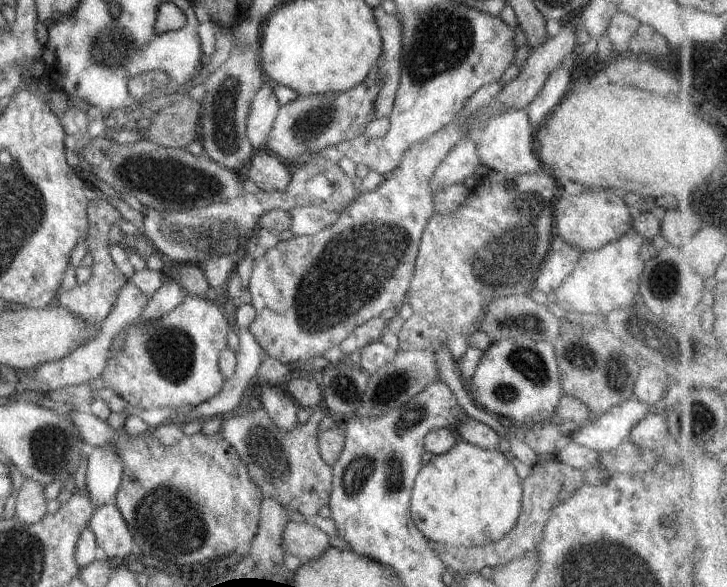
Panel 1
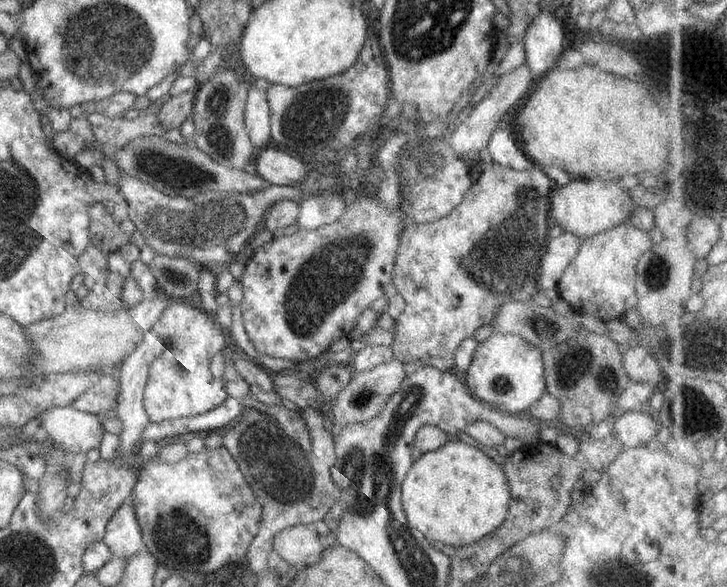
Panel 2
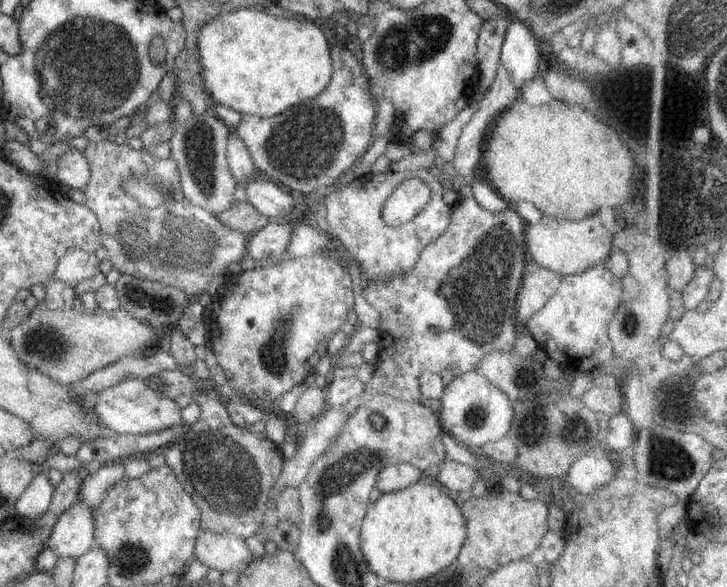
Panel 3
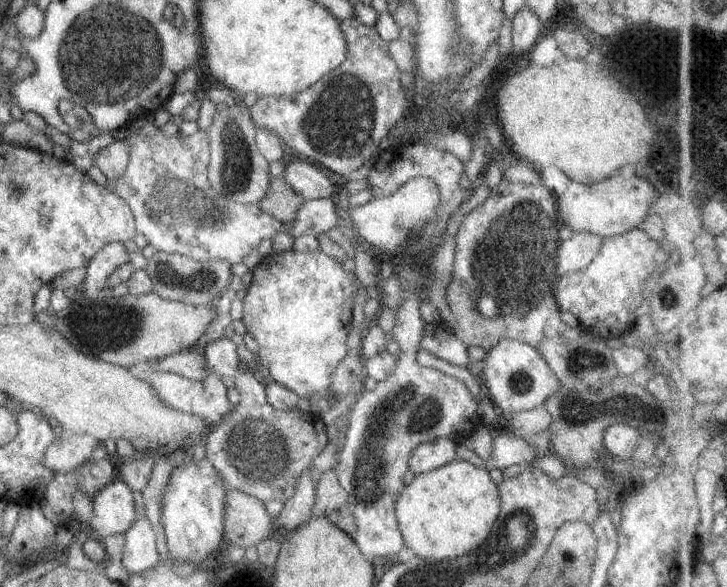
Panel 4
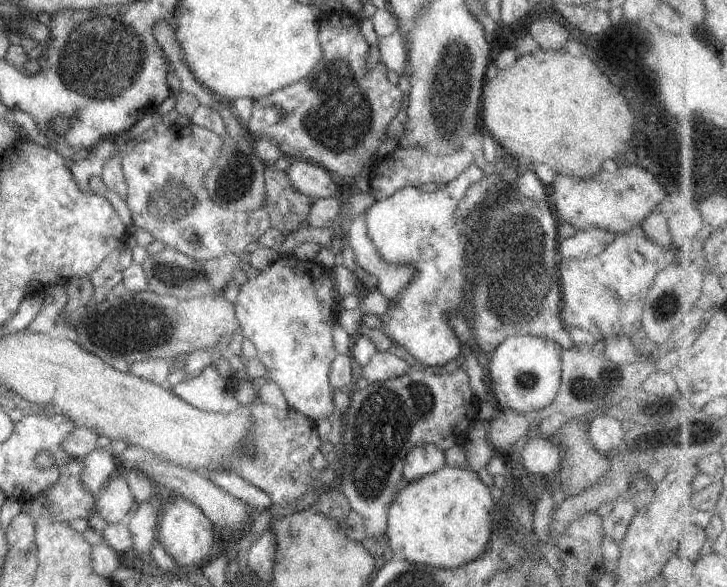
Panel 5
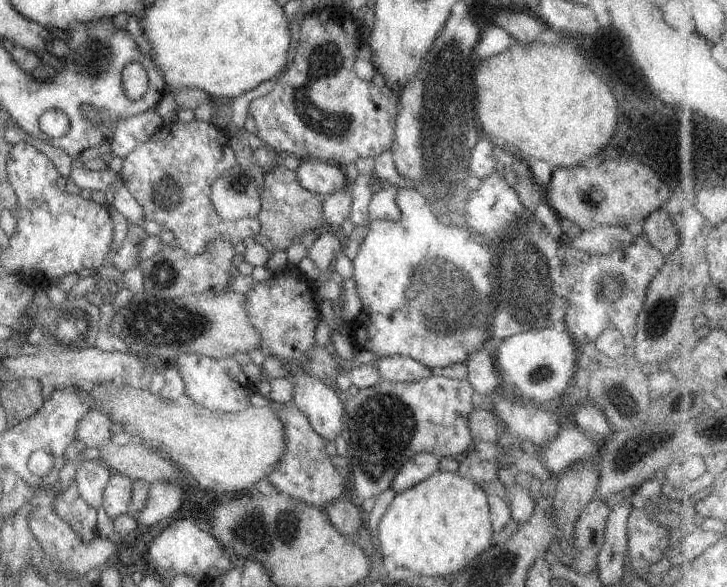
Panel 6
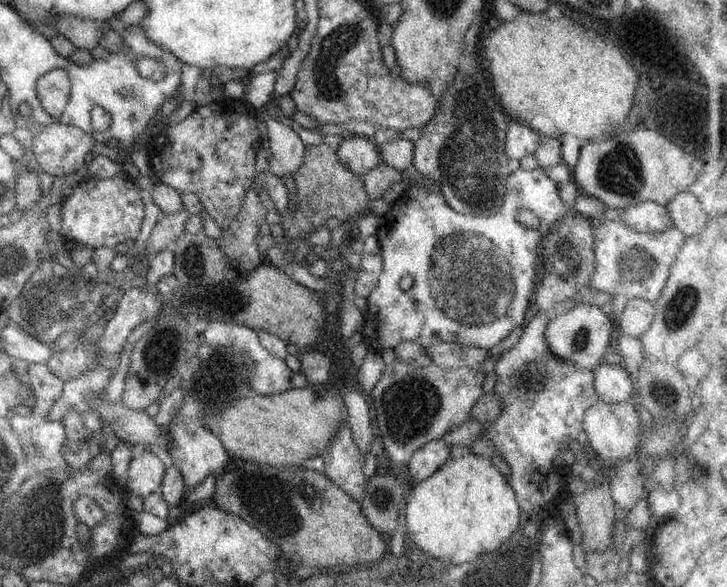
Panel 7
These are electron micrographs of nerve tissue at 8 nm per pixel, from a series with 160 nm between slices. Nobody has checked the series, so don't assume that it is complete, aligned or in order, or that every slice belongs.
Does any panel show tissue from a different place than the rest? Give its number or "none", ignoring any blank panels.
none

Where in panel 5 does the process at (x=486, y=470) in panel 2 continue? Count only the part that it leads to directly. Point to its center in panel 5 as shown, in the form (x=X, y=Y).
(x=443, y=518)

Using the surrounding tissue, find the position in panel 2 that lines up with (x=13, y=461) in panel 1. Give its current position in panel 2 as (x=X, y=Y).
(x=22, y=468)

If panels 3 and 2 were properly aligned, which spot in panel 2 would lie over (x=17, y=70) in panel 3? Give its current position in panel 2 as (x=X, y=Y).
(x=36, y=51)

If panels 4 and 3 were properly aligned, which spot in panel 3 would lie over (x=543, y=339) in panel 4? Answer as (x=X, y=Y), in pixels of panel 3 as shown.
(x=504, y=370)

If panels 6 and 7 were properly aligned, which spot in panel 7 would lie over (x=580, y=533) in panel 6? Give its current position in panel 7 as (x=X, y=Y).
(x=610, y=512)

